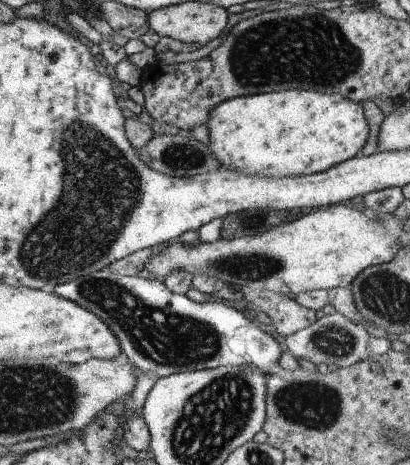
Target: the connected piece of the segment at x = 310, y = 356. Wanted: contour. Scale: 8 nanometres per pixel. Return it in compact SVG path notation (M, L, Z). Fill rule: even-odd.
M336 312L331 315L323 315L315 320L311 326L293 332L291 336L287 336L281 341L281 346L295 358L307 360L313 366L326 364L332 369L347 368L347 366L353 366L365 358L374 360L378 356L383 356L385 352L391 351L391 340L387 337L370 336L361 325L356 325Z

